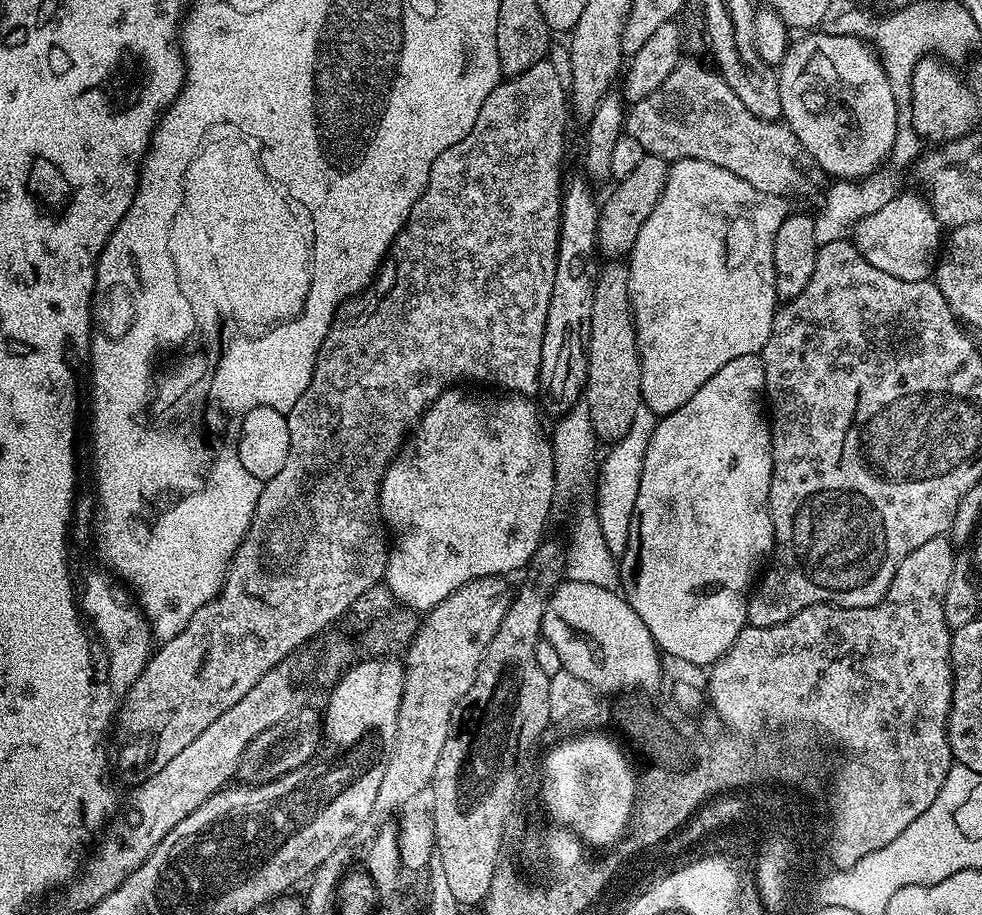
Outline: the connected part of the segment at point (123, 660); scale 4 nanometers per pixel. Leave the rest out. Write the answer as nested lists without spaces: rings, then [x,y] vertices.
[[[103,571],[90,574],[86,578],[86,586],[83,588],[78,600],[79,607],[81,609],[81,615],[89,622],[91,629],[97,632],[102,648],[108,658],[108,664],[106,666],[105,674],[100,674],[100,672],[93,673],[92,683],[98,686],[102,691],[108,695],[108,704],[112,707],[112,710],[119,709],[122,705],[123,700],[127,696],[127,692],[135,684],[137,678],[144,670],[148,661],[151,659],[153,636],[151,634],[151,628],[148,624],[147,619],[144,617],[144,613],[140,611],[137,605],[131,604],[123,598],[123,596],[115,592],[110,580]]]

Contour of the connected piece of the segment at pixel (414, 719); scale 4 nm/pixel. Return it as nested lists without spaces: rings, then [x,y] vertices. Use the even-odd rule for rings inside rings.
[[[483,576],[482,578],[474,578],[470,582],[466,582],[458,590],[454,590],[454,594],[450,594],[446,599],[439,604],[437,608],[432,609],[423,617],[422,623],[416,629],[416,635],[412,637],[410,643],[407,645],[408,657],[403,657],[402,663],[404,665],[404,690],[402,692],[402,702],[400,703],[400,717],[398,718],[398,738],[394,746],[394,754],[390,754],[390,766],[386,766],[386,778],[382,778],[382,786],[378,786],[378,794],[374,798],[374,810],[370,814],[367,824],[363,824],[355,834],[357,841],[367,841],[369,838],[377,834],[378,829],[392,816],[392,812],[396,812],[403,806],[407,800],[415,798],[419,792],[427,793],[429,791],[432,775],[438,766],[438,758],[442,758],[442,746],[446,746],[446,738],[450,730],[450,722],[454,710],[458,706],[458,702],[462,702],[462,698],[466,694],[466,690],[470,690],[470,686],[474,686],[474,678],[478,674],[478,666],[482,662],[482,658],[486,654],[486,650],[490,646],[490,638],[494,638],[494,634],[498,634],[498,626],[502,626],[502,618],[506,618],[506,610],[508,605],[511,604],[513,593],[508,592],[507,579],[504,576]]]

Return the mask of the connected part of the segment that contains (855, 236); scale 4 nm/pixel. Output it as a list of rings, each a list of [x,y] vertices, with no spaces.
[[[907,190],[901,191],[892,202],[877,210],[868,217],[857,221],[850,232],[851,243],[878,270],[894,274],[906,282],[927,280],[933,275],[942,251],[942,225],[932,213],[932,206],[923,195],[915,196]]]

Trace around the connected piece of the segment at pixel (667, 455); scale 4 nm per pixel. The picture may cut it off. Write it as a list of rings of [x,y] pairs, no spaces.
[[[746,354],[726,362],[714,378],[678,410],[657,419],[654,438],[646,446],[646,462],[642,462],[642,486],[638,486],[638,498],[634,502],[634,514],[630,518],[628,545],[623,556],[619,557],[620,583],[622,595],[628,605],[646,622],[646,630],[654,638],[656,647],[664,656],[686,658],[701,666],[710,666],[738,638],[738,634],[748,624],[748,597],[769,559],[776,535],[770,514],[770,478],[772,477],[772,430],[766,415],[766,393],[764,391],[764,358],[760,354]]]

